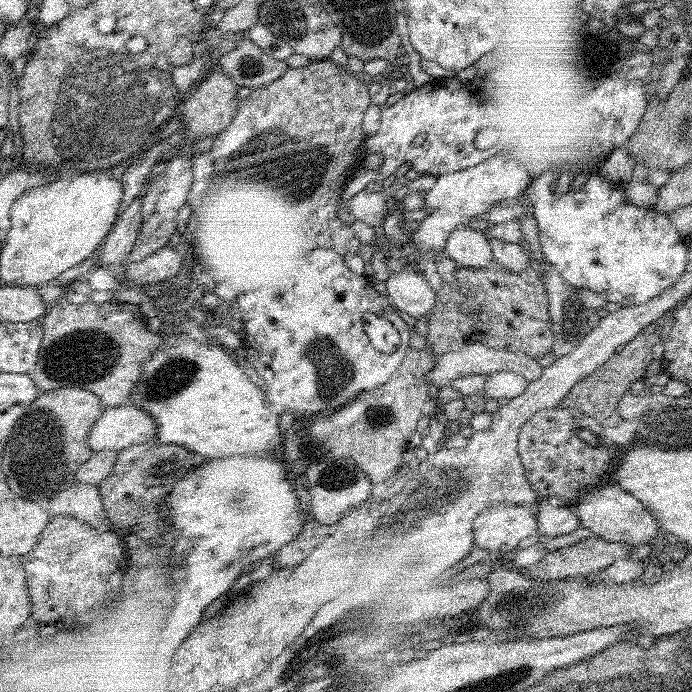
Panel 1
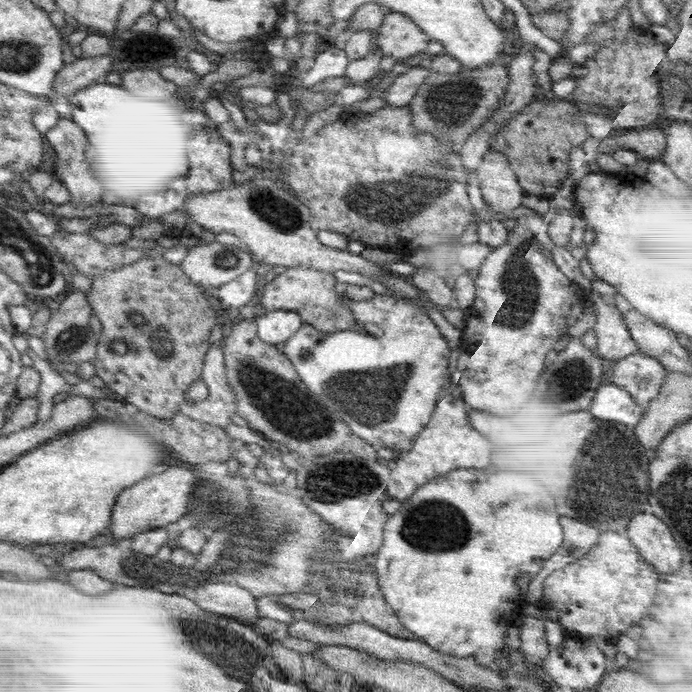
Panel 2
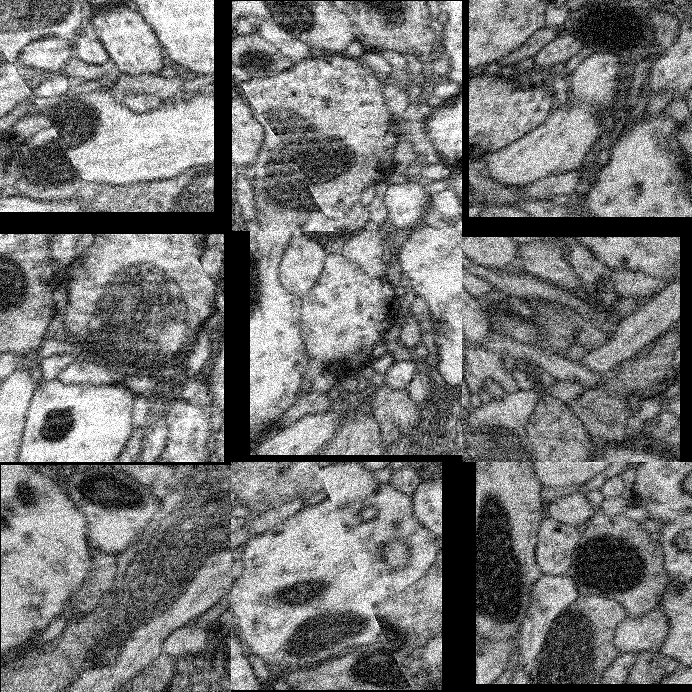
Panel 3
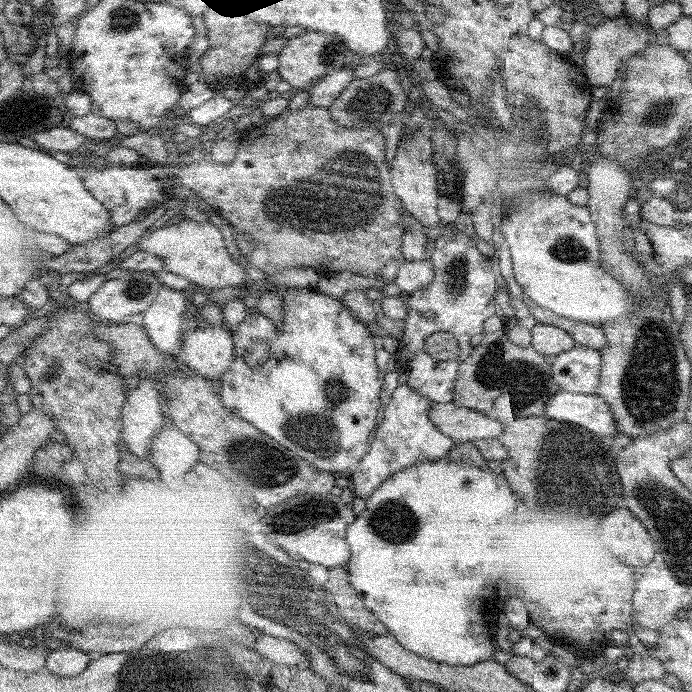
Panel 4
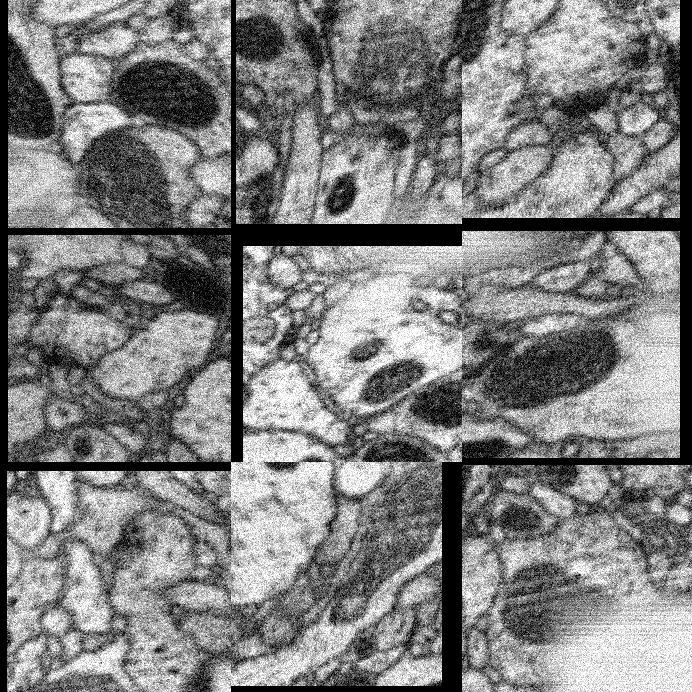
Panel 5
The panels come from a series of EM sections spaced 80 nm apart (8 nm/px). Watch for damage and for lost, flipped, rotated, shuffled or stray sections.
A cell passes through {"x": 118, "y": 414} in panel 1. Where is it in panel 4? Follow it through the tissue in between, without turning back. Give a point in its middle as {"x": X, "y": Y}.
{"x": 462, "y": 425}

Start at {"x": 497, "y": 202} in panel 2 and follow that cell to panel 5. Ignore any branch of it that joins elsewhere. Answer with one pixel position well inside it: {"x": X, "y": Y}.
{"x": 476, "y": 573}

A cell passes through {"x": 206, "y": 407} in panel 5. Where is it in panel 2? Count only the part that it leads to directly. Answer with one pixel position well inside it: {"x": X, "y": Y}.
{"x": 75, "y": 158}

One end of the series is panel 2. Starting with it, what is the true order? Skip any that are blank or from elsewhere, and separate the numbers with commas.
2, 4, 5, 3, 1

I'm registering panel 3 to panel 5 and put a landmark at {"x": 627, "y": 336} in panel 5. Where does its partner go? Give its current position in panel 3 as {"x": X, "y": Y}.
{"x": 106, "y": 102}

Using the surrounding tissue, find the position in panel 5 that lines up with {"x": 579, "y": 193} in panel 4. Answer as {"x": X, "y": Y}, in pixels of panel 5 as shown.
{"x": 329, "y": 130}

